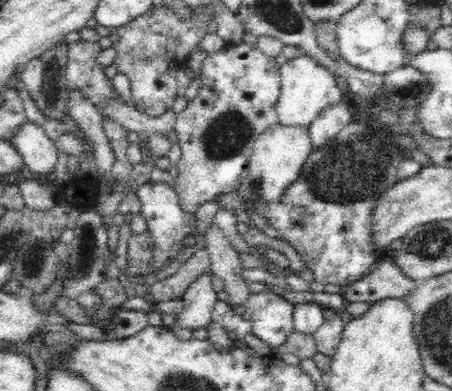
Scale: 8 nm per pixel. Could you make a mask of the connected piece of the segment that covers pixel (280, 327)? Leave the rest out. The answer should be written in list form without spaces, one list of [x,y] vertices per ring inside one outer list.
[[[248,290],[241,312],[251,322],[251,332],[271,346],[285,342],[293,331],[294,306],[269,292]]]

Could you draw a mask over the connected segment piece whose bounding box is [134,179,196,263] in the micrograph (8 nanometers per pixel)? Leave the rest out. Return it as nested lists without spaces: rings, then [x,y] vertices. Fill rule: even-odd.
[[[149,179],[144,184],[136,186],[134,191],[142,203],[142,214],[147,220],[150,229],[154,229],[154,235],[160,241],[158,260],[168,255],[172,258],[178,250],[185,246],[177,246],[175,242],[180,238],[189,239],[190,232],[195,232],[194,222],[182,215],[179,206],[179,198],[176,189],[168,182],[158,182]]]

